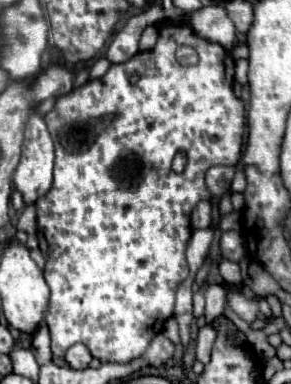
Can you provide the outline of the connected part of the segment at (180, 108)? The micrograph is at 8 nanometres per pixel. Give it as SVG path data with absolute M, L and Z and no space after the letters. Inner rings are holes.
M163 19L157 25L159 31L159 41L155 45L153 51L147 53L137 53L135 57L131 57L125 63L119 65L111 65L109 71L97 79L97 81L87 81L85 85L81 85L79 89L73 89L71 93L67 93L65 97L61 97L57 101L57 105L53 107L53 111L49 111L45 115L49 133L55 141L55 163L53 171L53 182L50 191L36 202L37 209L37 225L39 225L39 237L43 243L41 245L41 253L45 257L45 281L51 289L51 297L49 297L49 309L45 315L45 321L49 325L49 333L51 333L51 351L55 357L63 357L65 351L75 345L75 343L83 343L93 357L99 357L101 361L131 361L133 357L143 355L143 351L147 349L149 341L163 331L163 325L169 317L173 317L173 305L175 305L175 291L177 285L181 281L187 279L189 275L189 267L185 261L185 247L187 241L191 237L191 225L189 225L189 215L193 205L197 205L203 197L211 199L211 193L205 185L205 173L209 167L213 165L237 165L237 161L241 159L241 145L243 145L243 125L245 125L245 111L243 111L243 103L235 97L233 93L233 73L235 73L235 61L233 57L215 43L209 43L201 37L197 37L189 25L179 23L179 21L169 21ZM181 45L191 45L197 49L199 55L199 63L193 67L183 67L177 59L175 59L175 51ZM131 73L139 73L139 81L137 85L129 83L129 75ZM183 151L187 155L187 165L183 173L173 173L171 171L171 161L175 157L175 153Z

